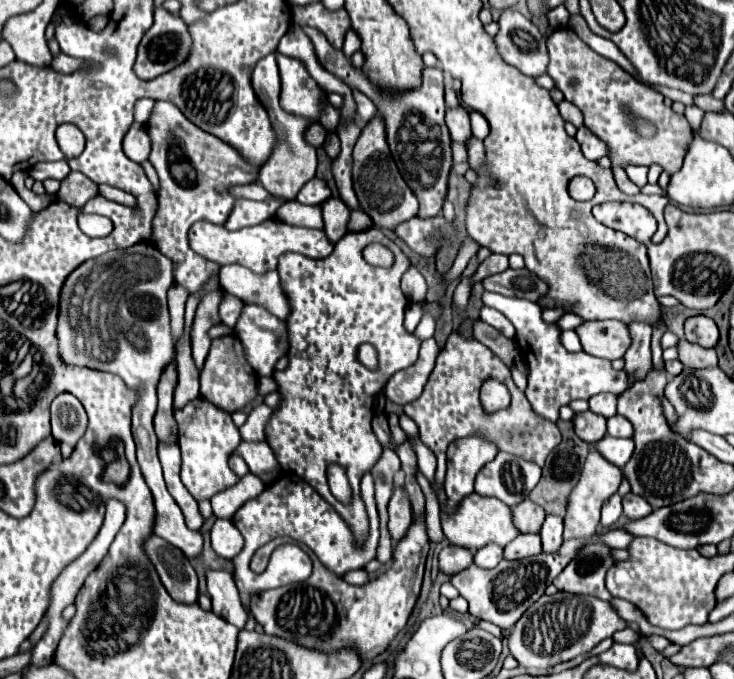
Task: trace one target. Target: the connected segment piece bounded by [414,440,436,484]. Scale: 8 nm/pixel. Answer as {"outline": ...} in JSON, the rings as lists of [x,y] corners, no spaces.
{"outline":[[[414,440],[414,450],[416,450],[416,456],[418,456],[418,470],[428,478],[430,484],[436,484],[436,482],[434,482],[436,458],[432,456],[432,452],[430,452],[420,440]]]}

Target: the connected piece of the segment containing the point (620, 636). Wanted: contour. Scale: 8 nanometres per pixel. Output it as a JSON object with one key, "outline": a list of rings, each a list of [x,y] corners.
{"outline":[[[629,627],[625,628],[624,632],[616,632],[612,636],[614,642],[626,642],[626,644],[634,644],[640,638],[640,634]]]}

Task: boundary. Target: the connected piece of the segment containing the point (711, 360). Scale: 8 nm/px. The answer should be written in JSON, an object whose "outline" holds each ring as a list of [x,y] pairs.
{"outline":[[[688,340],[678,342],[678,360],[688,368],[718,366],[718,356],[714,350],[700,348],[698,344],[688,344]]]}

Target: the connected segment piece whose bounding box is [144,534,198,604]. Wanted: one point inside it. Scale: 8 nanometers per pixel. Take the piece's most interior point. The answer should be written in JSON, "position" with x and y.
{"position":[176,572]}

